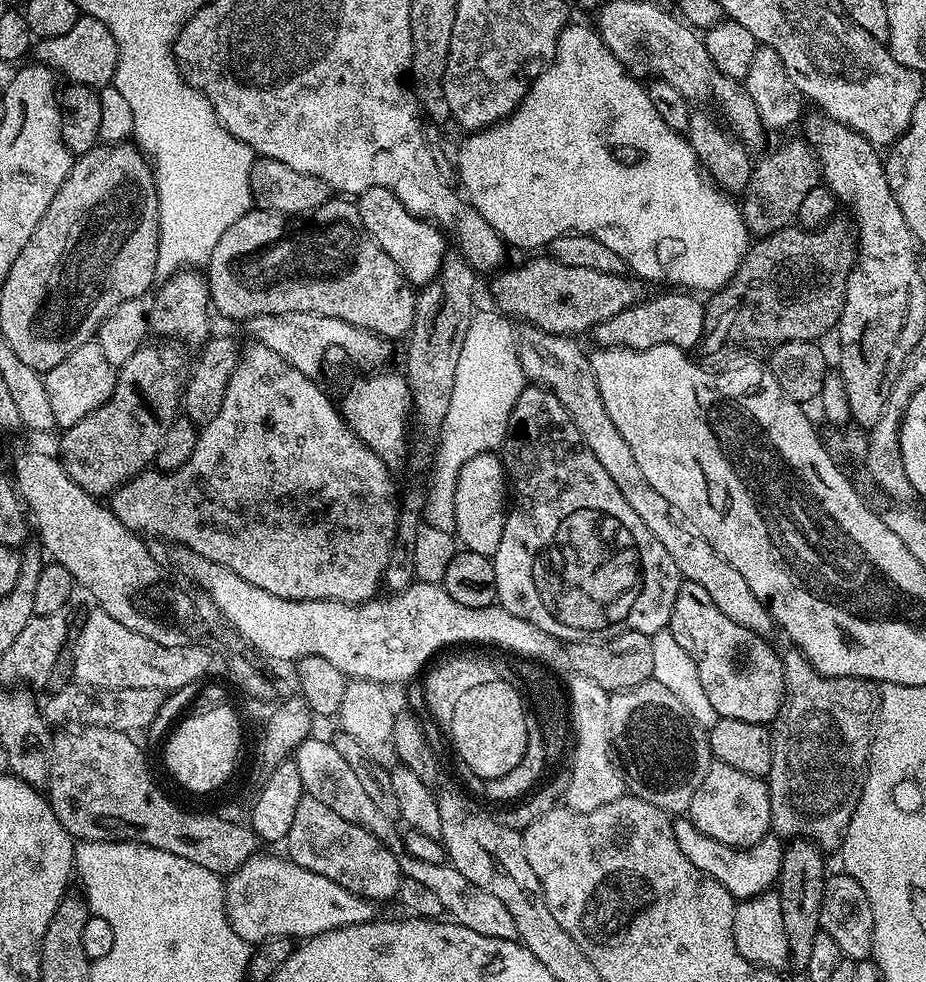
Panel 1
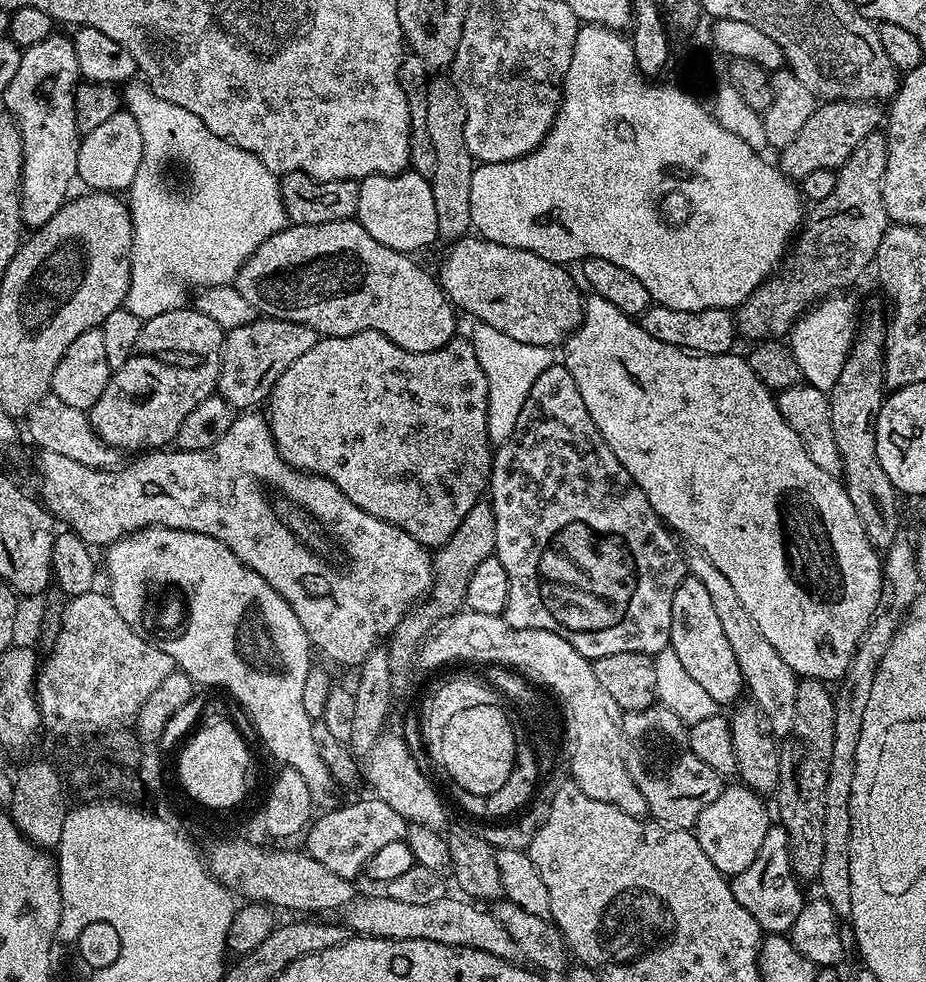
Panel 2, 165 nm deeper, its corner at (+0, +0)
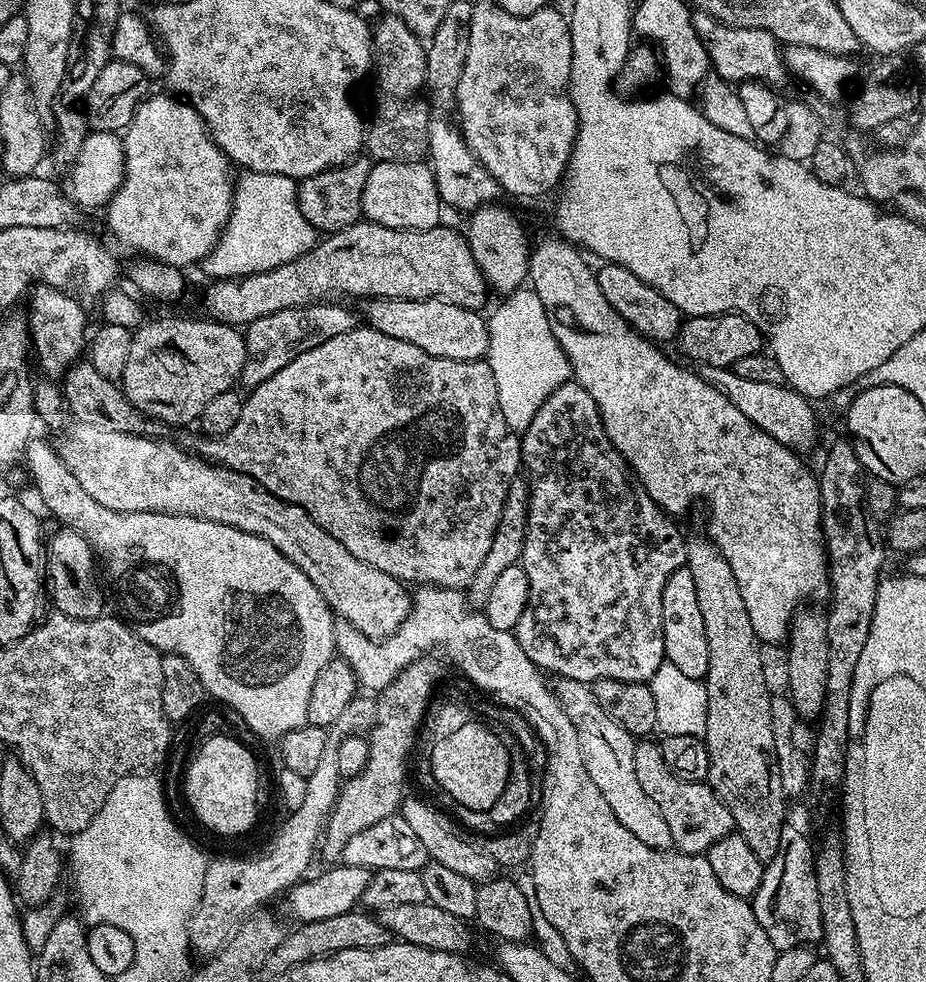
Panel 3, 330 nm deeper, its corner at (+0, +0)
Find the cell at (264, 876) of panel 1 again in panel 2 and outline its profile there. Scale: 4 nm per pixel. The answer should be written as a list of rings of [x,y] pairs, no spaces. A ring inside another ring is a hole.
[[[386,894],[372,896],[369,900],[357,898],[343,909],[342,920],[353,933],[360,936],[377,936],[383,940],[442,942],[446,946],[473,948],[503,960],[515,961],[518,956],[516,943],[510,934],[506,934],[506,926],[502,926],[499,915],[492,913],[491,916],[484,909],[487,907],[468,898],[455,900],[454,896],[449,894],[438,898],[438,902],[419,905],[397,902]]]

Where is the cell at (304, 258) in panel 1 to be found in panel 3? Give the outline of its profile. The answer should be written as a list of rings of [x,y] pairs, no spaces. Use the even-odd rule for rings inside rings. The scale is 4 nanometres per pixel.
[[[372,298],[367,301],[364,316],[367,327],[376,328],[390,338],[402,338],[434,354],[438,358],[455,360],[483,360],[488,355],[488,322],[479,311],[462,306],[454,306],[448,300],[382,300]]]

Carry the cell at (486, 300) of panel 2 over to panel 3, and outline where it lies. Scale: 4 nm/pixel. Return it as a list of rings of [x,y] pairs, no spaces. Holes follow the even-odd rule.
[[[361,219],[355,224],[346,226],[342,230],[325,235],[317,244],[314,245],[309,252],[302,254],[297,260],[286,262],[282,266],[278,266],[274,270],[266,270],[258,274],[250,274],[249,276],[241,276],[235,280],[216,280],[204,292],[204,308],[209,317],[220,321],[222,324],[230,324],[233,326],[247,326],[253,324],[258,318],[262,318],[271,312],[278,310],[286,310],[287,308],[302,308],[313,302],[323,301],[331,292],[341,292],[344,296],[364,296],[363,298],[379,298],[382,300],[448,300],[454,306],[462,306],[463,308],[471,308],[473,310],[483,309],[483,304],[487,302],[490,289],[488,281],[485,280],[482,270],[478,266],[478,262],[474,262],[474,254],[470,252],[468,245],[468,237],[463,231],[455,232],[452,228],[444,228],[445,226],[437,226],[427,228],[426,230],[398,230],[390,226],[382,226],[381,224],[373,224],[370,220]]]

